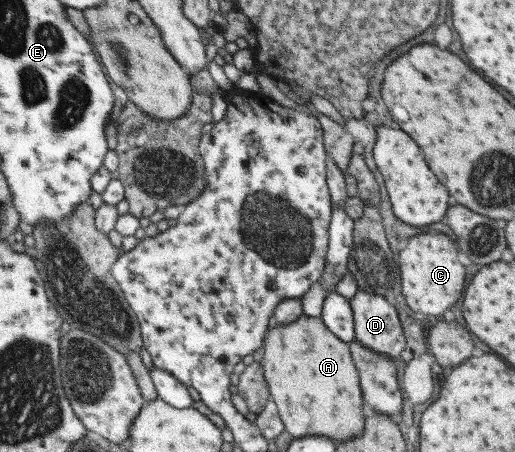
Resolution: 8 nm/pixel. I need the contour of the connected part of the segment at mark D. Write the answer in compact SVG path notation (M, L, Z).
M357 290L349 301L354 318L355 339L368 349L387 355L394 362L397 362L400 351L404 349L405 341L394 307L384 300L383 294L366 290Z

